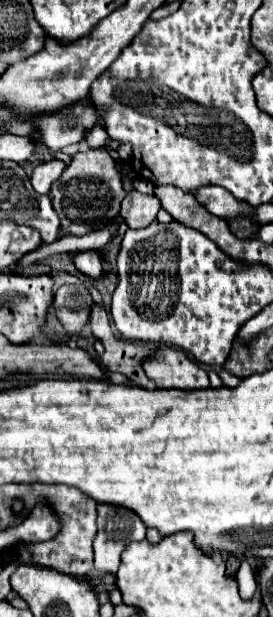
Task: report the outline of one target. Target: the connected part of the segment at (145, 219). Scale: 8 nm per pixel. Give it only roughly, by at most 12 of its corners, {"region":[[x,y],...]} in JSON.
{"region":[[132,191],[120,217],[130,229],[144,229],[162,209],[158,197]]}

